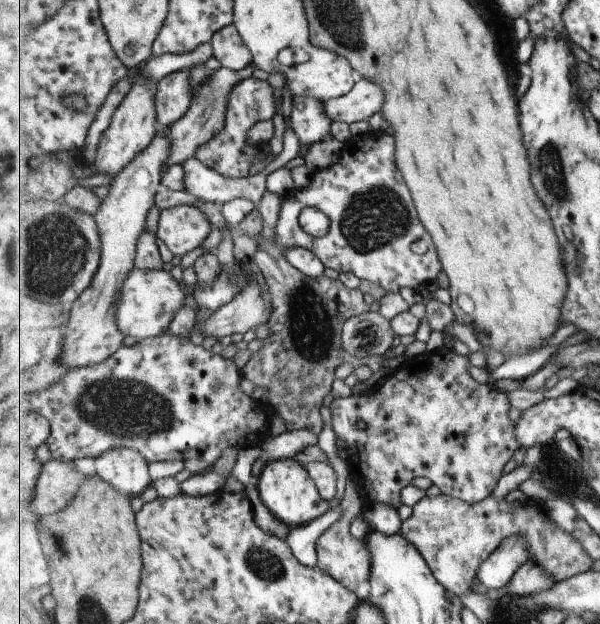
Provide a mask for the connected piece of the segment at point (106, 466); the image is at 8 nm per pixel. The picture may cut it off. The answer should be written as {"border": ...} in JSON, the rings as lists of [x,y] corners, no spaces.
{"border":[[[114,447],[94,461],[97,476],[130,498],[153,486],[148,461],[133,448]]]}

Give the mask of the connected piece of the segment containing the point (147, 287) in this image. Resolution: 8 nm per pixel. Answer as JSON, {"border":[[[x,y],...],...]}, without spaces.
{"border":[[[135,268],[126,278],[122,285],[122,294],[116,306],[116,322],[119,330],[124,336],[132,336],[147,340],[149,337],[160,337],[170,326],[184,305],[187,305],[189,299],[185,285],[177,282],[169,272],[165,270],[140,270]]]}

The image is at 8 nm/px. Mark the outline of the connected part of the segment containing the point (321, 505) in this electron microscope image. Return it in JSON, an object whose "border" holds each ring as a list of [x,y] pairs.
{"border":[[[295,458],[268,463],[261,473],[260,489],[262,502],[267,509],[275,518],[290,528],[307,525],[331,510],[329,502],[321,497],[316,483],[305,469],[305,465],[301,465]]]}

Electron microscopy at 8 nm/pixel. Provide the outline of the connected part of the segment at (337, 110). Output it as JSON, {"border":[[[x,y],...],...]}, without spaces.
{"border":[[[359,77],[356,86],[346,96],[324,102],[325,113],[333,121],[347,124],[370,120],[383,106],[383,90]]]}

